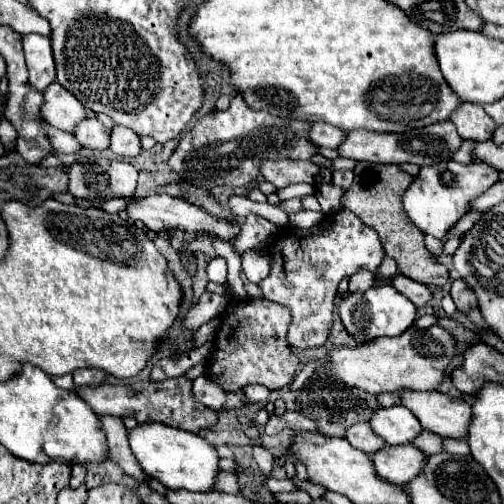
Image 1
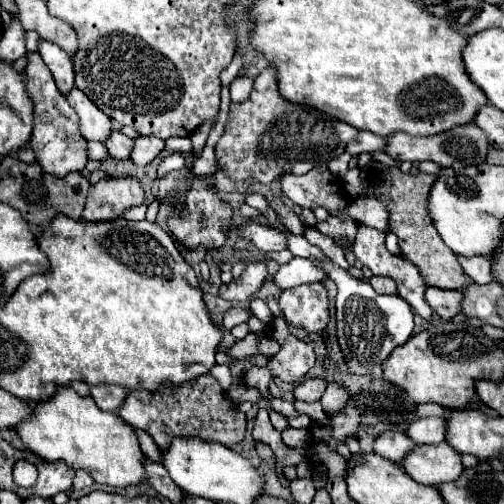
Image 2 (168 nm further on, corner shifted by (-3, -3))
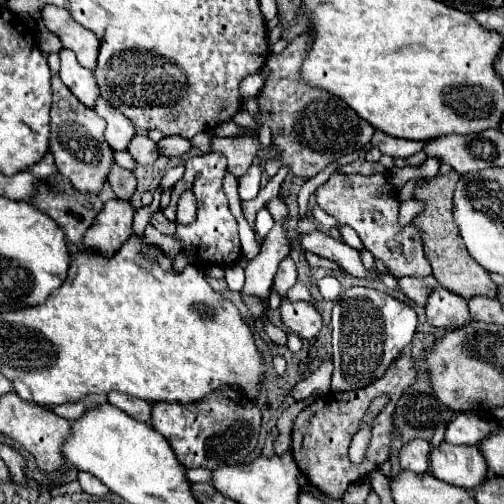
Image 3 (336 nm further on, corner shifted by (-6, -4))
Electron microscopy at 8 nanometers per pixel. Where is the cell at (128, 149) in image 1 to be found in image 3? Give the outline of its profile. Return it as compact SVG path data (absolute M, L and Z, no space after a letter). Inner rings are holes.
M168 136L168 138L160 140L158 146L160 146L160 154L168 156L168 158L188 154L194 148L192 142L188 138L182 138L182 136Z

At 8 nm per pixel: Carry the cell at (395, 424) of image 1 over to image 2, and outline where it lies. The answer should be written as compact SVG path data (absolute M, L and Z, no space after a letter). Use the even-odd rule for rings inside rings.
M425 417L413 419L403 431L415 445L423 443L441 443L445 439L445 423L443 417Z

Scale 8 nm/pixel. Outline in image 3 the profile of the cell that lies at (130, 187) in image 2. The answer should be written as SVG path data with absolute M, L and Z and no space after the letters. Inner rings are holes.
M108 200L102 212L96 216L94 226L84 236L84 250L112 258L120 246L132 234L132 216L134 208L126 200Z

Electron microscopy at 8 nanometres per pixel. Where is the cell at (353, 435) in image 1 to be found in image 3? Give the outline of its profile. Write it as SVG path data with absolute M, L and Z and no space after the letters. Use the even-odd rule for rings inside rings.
M426 440L408 442L400 450L400 464L404 470L428 472L430 470L430 442Z

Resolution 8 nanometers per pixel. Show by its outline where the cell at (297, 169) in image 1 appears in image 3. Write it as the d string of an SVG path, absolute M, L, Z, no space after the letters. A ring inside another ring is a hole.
M334 172L330 180L316 190L316 202L324 212L334 216L340 224L348 224L350 228L354 228L362 238L366 250L372 252L382 262L386 262L386 266L396 278L402 276L424 278L432 274L430 262L424 256L424 246L418 226L414 222L406 226L398 222L400 200L398 200L398 192L392 188L386 174L344 176Z

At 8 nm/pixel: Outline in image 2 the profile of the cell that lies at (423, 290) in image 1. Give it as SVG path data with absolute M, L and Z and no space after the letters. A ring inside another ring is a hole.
M439 287L425 289L425 301L433 309L435 315L451 321L461 311L461 293L459 291L445 291Z

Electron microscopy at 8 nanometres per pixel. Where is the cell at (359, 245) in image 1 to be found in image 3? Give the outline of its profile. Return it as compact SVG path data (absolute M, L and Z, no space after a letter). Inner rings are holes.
M442 286L430 294L426 316L432 326L468 326L472 322L468 300Z

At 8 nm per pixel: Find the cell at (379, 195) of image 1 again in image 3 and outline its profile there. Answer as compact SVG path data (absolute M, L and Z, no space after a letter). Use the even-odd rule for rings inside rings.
M452 170L448 174L438 174L432 180L424 182L420 188L416 188L414 198L424 200L426 202L426 210L422 214L418 214L414 218L414 222L420 226L422 238L424 238L424 250L426 250L426 258L430 260L430 266L434 270L436 280L440 282L440 286L448 288L450 292L456 292L462 298L474 298L474 296L486 296L486 298L496 298L498 294L498 286L492 282L490 272L484 270L466 250L464 240L460 236L460 230L456 228L454 222L454 188L458 182L458 174Z

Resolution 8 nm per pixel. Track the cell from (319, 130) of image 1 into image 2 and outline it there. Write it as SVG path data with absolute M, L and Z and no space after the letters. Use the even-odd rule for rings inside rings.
M359 131L357 137L353 141L349 141L349 145L345 147L347 153L351 155L359 155L359 153L373 153L373 151L381 151L385 147L385 139L379 135L373 135L369 131Z

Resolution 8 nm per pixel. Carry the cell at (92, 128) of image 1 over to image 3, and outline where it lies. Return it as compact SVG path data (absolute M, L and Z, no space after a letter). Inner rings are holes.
M138 134L132 140L132 146L128 146L128 152L134 156L134 160L142 166L152 164L160 154L158 154L158 144L152 142L146 134Z

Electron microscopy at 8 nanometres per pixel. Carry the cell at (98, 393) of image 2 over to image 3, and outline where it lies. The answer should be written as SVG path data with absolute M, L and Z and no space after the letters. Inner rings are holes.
M108 394L108 400L116 408L124 410L128 416L150 424L150 414L152 414L152 404L150 402L140 402L140 398L132 398L128 394Z

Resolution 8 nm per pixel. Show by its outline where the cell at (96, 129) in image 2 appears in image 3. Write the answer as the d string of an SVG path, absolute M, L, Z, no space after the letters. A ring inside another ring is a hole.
M100 98L96 102L96 112L100 112L100 116L108 122L106 126L106 142L114 148L114 150L128 150L128 144L130 140L138 134L136 132L136 126L132 124L130 118L126 118L120 110L112 108L104 98Z

